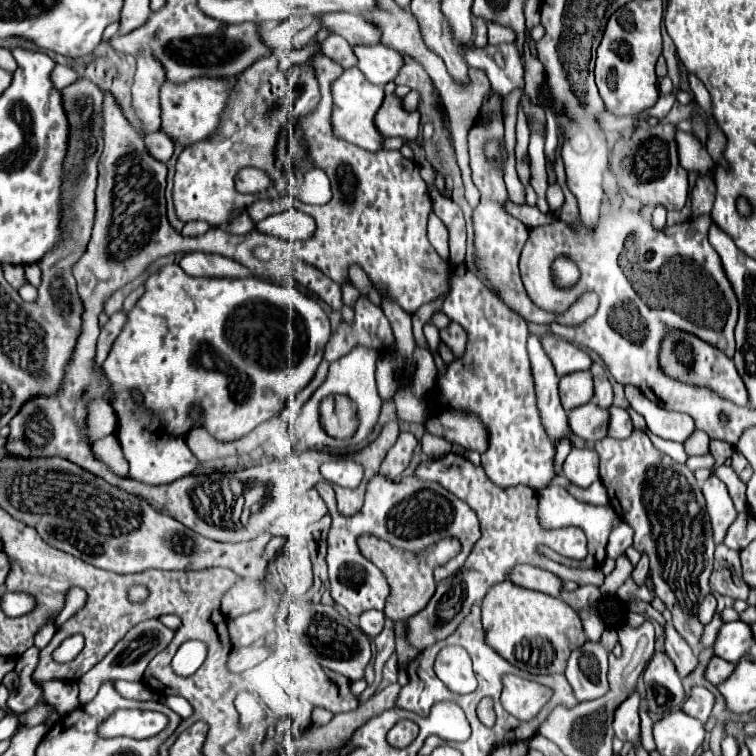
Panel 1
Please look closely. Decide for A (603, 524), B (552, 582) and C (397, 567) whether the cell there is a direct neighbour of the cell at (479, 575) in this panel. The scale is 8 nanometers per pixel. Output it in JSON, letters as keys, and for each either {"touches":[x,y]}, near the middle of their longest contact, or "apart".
{"A":{"touches":[556,551]},"B":{"touches":[535,567]},"C":{"touches":[426,605]}}

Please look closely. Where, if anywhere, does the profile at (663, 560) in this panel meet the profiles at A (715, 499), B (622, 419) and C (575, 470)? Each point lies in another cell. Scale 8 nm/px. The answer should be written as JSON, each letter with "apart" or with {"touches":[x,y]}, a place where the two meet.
{"A":{"touches":[708,514]},"B":{"touches":[621,438]},"C":{"touches":[598,462]}}

